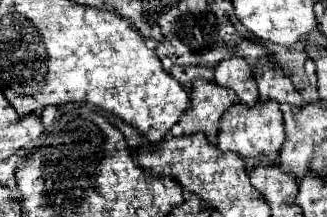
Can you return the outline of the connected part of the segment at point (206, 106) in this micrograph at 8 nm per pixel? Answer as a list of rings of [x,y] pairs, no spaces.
[[[198,78],[192,82],[190,100],[192,108],[178,120],[178,124],[182,126],[184,134],[202,132],[210,144],[216,144],[220,118],[230,106],[236,104],[236,94],[232,94],[232,90],[220,88],[212,80]]]

